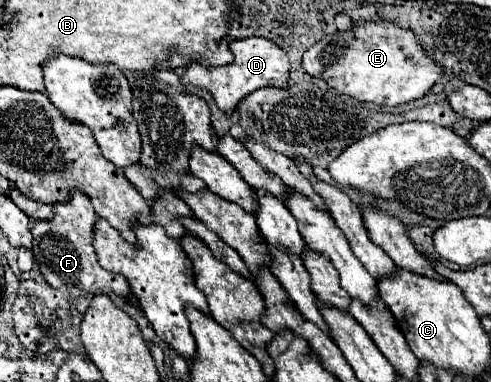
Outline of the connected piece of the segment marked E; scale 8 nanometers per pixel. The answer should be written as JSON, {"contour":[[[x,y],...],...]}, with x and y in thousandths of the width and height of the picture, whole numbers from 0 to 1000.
{"contour":[[[770,55],[660,97],[619,139],[615,175],[627,196],[660,207],[680,238],[778,280],[811,280],[864,254],[900,191],[835,81]]]}

